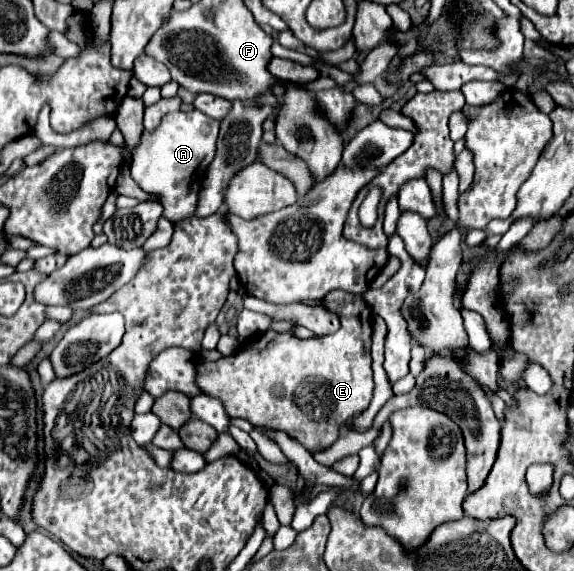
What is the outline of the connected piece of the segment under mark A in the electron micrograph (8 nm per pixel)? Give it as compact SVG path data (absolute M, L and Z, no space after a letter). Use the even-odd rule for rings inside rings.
M197 109L189 113L169 113L153 133L143 131L141 143L133 151L131 177L145 193L157 197L157 201L165 209L163 217L171 223L187 219L195 213L205 171L215 157L217 135L219 121L207 117Z

